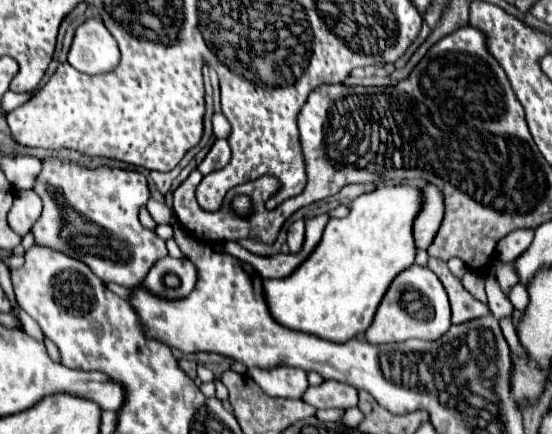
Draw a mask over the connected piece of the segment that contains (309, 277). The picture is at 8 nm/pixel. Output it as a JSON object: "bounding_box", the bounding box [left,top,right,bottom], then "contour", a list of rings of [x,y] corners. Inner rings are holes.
{"bounding_box":[263,184,421,342],"contour":[[[382,184],[357,196],[345,218],[327,222],[323,238],[307,262],[287,278],[263,282],[271,316],[291,330],[303,330],[331,342],[347,342],[363,334],[391,280],[415,262],[413,220],[421,212],[421,204],[421,188],[407,184]]]}

